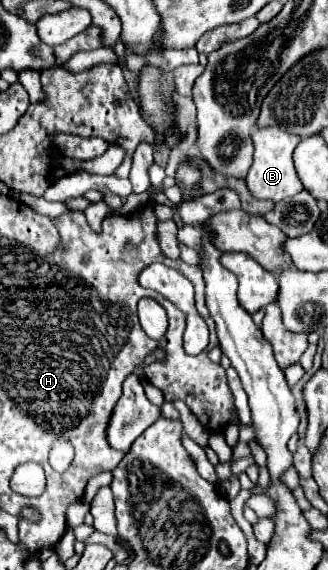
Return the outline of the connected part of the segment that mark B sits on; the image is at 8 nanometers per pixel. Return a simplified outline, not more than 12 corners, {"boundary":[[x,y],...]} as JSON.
{"boundary":[[254,127],[246,183],[280,203],[304,189],[292,153],[298,135]]}

